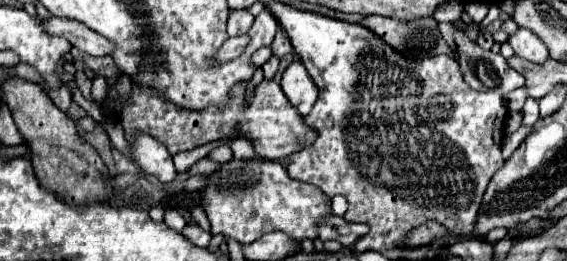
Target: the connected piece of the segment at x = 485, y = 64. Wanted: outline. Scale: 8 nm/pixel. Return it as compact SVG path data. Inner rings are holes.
M461 27L455 31L455 53L465 83L475 91L495 91L505 97L509 91L525 85L523 75L511 69L503 55L481 49Z

